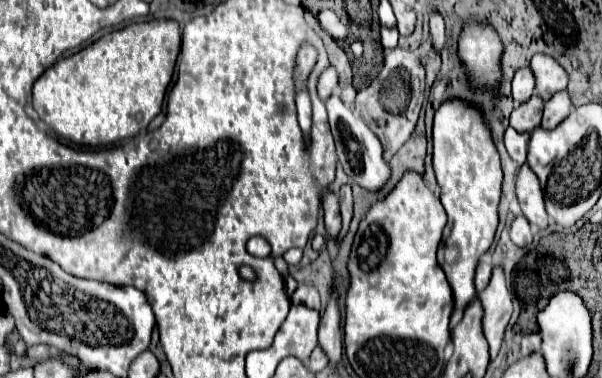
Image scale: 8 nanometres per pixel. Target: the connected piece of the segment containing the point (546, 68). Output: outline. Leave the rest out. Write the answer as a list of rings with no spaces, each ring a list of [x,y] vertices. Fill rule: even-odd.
[[[534,55],[530,63],[534,77],[536,77],[536,91],[538,95],[548,101],[554,93],[566,89],[568,73],[548,55]]]

